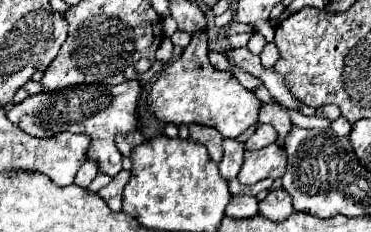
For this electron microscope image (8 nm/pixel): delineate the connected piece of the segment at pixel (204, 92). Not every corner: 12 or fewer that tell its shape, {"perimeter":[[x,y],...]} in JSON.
{"perimeter":[[207,31],[155,81],[149,105],[165,123],[237,137],[261,101],[207,57]]}

